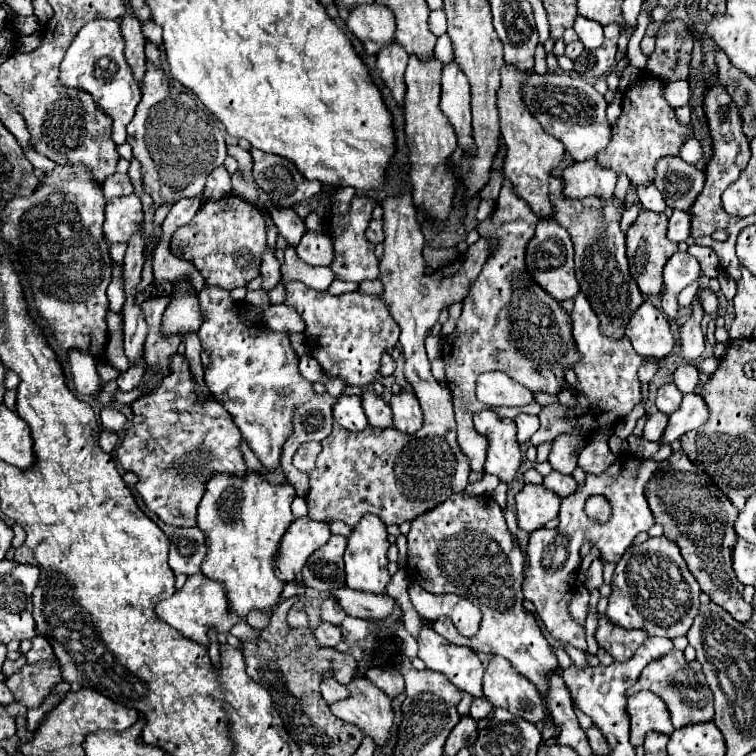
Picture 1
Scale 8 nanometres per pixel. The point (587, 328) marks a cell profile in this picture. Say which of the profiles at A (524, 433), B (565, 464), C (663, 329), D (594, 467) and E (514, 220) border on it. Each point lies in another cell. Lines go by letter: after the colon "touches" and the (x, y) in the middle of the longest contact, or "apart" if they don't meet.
A: touches (537, 428)
B: touches (570, 433)
C: touches (633, 346)
D: touches (600, 430)
E: touches (573, 340)

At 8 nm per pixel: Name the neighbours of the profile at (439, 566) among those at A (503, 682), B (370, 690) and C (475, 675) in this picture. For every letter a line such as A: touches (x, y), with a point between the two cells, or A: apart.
A: touches (522, 675)
B: apart
C: touches (461, 645)

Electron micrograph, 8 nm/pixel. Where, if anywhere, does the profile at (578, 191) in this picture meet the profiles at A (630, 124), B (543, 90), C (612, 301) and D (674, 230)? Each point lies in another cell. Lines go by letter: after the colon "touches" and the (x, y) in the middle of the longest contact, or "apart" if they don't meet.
A: touches (606, 165)
B: touches (585, 160)
C: touches (586, 196)
D: apart

